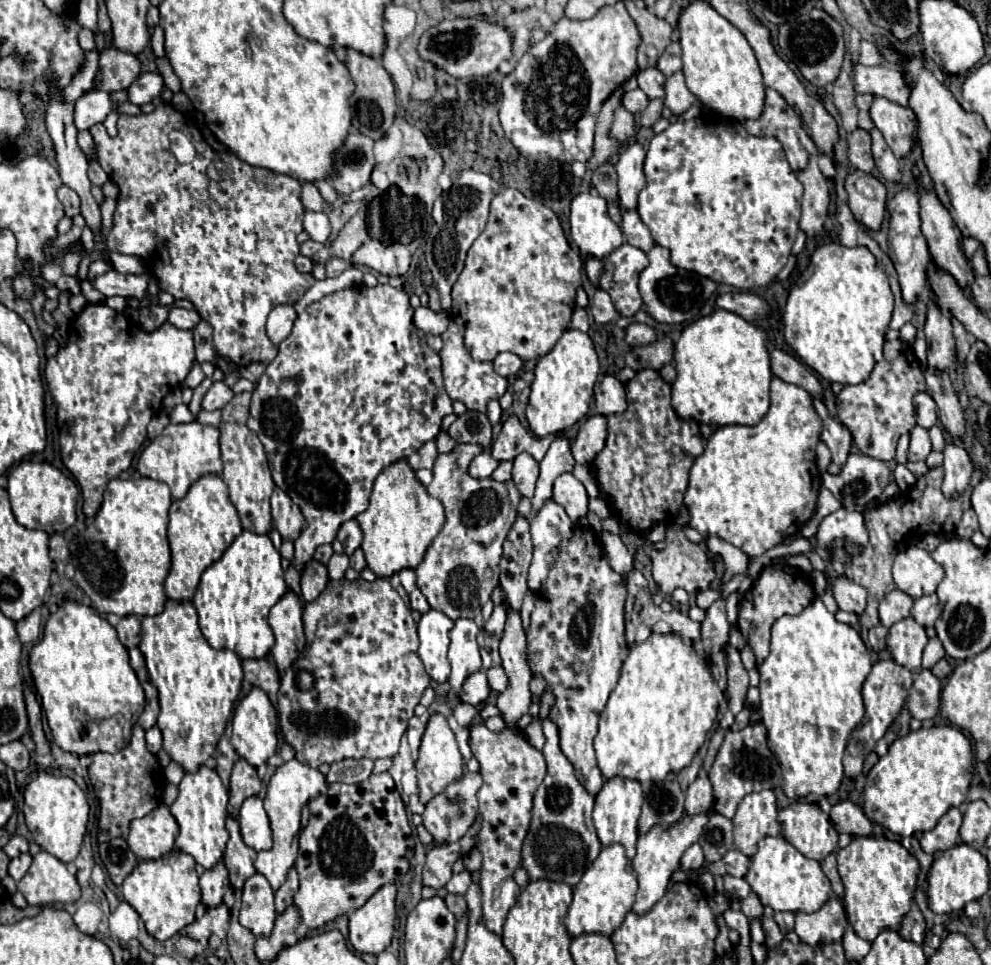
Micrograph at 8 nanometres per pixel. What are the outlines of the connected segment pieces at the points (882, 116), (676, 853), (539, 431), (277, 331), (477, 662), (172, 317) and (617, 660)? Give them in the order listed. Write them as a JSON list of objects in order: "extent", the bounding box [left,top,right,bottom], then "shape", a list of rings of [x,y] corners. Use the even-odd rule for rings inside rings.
[{"extent":[871,97,917,159],"shape":[[[875,97],[871,105],[871,119],[883,133],[891,151],[899,159],[907,157],[913,147],[913,131],[917,129],[915,113],[909,107],[901,107],[885,97]]]},{"extent":[633,813,709,915],"shape":[[[707,813],[685,815],[677,825],[673,825],[673,829],[663,831],[661,827],[653,827],[649,833],[639,835],[637,855],[633,859],[633,871],[637,873],[639,891],[637,891],[637,901],[633,905],[633,913],[637,913],[637,915],[649,913],[653,909],[653,905],[665,895],[669,879],[671,879],[673,871],[679,867],[681,855],[685,853],[685,849],[689,845],[698,842],[699,835],[703,834],[703,827],[707,825],[707,819],[709,819]]]},{"extent":[525,329,599,437],"shape":[[[567,329],[557,341],[557,345],[535,365],[535,379],[531,383],[531,395],[525,411],[531,433],[535,437],[563,433],[579,419],[583,419],[589,411],[589,399],[593,397],[593,387],[599,371],[597,353],[589,335],[575,329]]]},{"extent":[267,303,297,345],"shape":[[[291,303],[273,307],[273,311],[269,313],[269,319],[267,319],[267,335],[269,335],[269,339],[275,345],[279,345],[291,333],[291,327],[293,327],[295,319],[297,319],[297,311],[295,311],[295,307]]]},{"extent":[449,619,481,703],"shape":[[[457,619],[455,627],[451,629],[451,645],[449,645],[449,663],[451,663],[451,677],[449,677],[449,687],[455,693],[457,703],[459,691],[463,683],[467,681],[469,675],[475,671],[481,671],[481,657],[479,657],[479,647],[477,647],[477,633],[479,627],[475,625],[473,619]]]},{"extent":[167,307,201,329],"shape":[[[171,307],[167,317],[167,321],[177,329],[193,329],[199,323],[199,319],[201,317],[197,315],[197,311],[187,311],[183,307]]]},{"extent":[527,525,627,797],"shape":[[[575,525],[573,537],[563,541],[557,563],[543,587],[535,593],[535,609],[527,633],[531,671],[545,677],[547,689],[557,699],[549,717],[559,727],[561,751],[573,763],[579,783],[593,797],[603,787],[593,737],[597,735],[599,715],[617,685],[623,663],[621,657],[625,655],[625,597],[627,589],[621,583],[621,577],[607,565],[599,537],[589,527]]]}]

